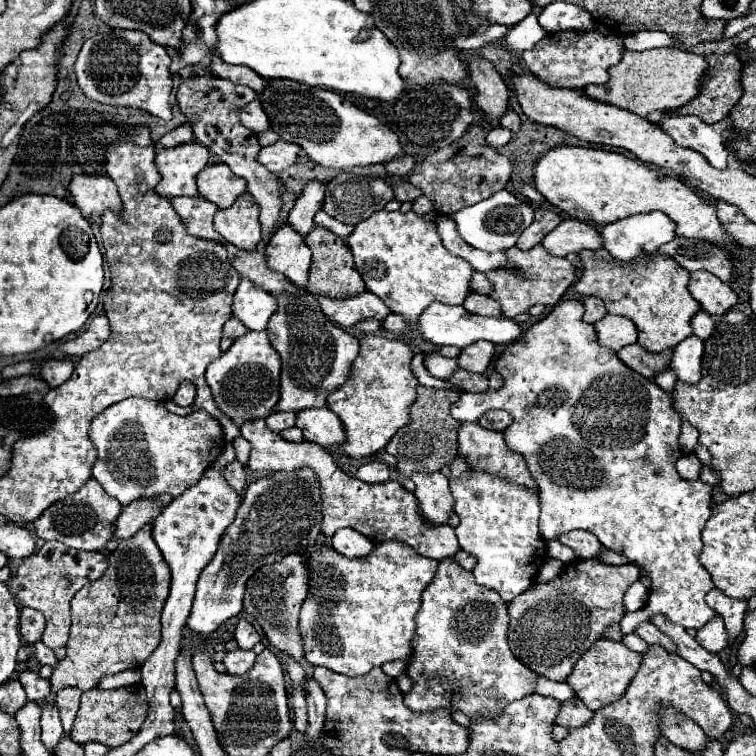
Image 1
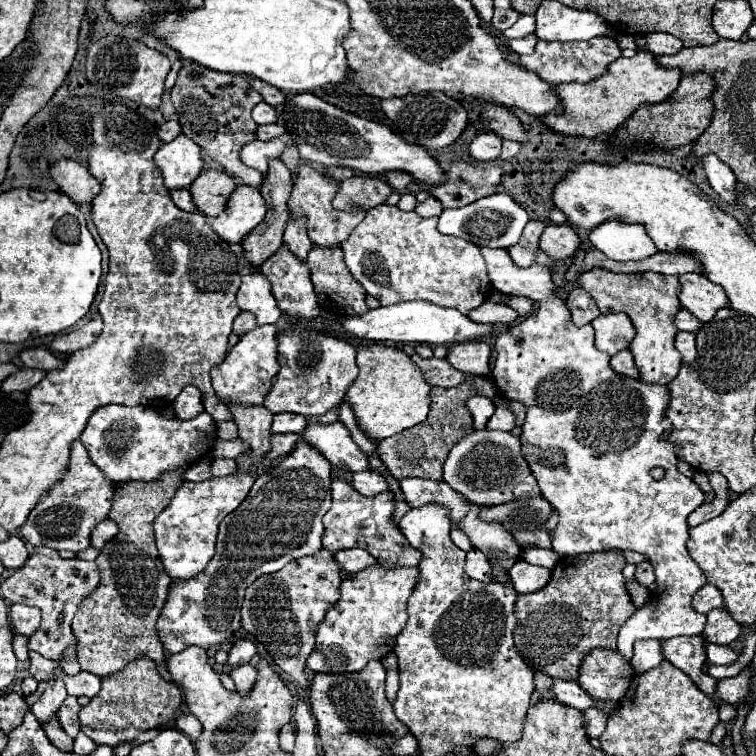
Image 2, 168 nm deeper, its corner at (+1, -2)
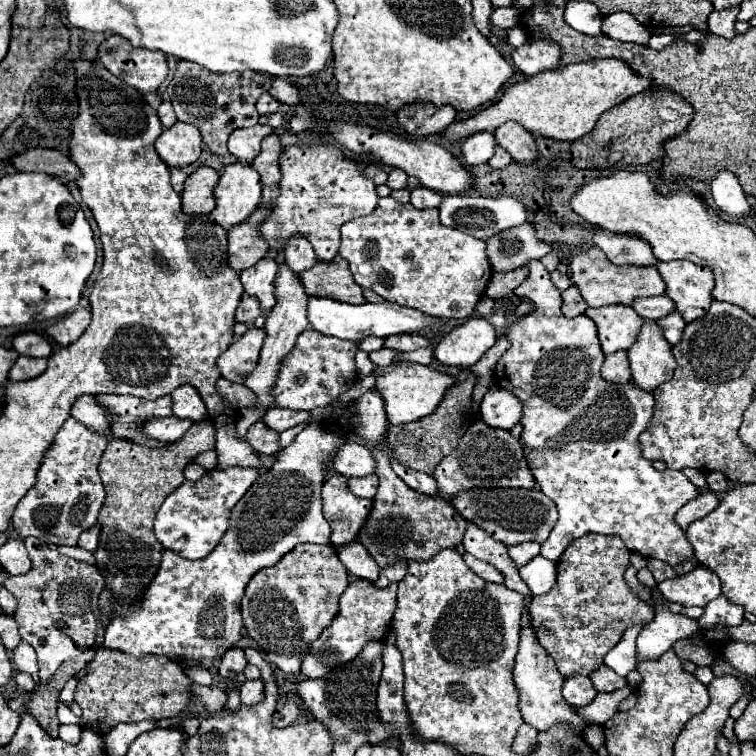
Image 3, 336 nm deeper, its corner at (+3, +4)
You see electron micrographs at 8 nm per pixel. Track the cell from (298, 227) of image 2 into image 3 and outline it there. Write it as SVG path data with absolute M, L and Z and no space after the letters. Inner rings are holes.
M295 234L293 238L289 238L289 242L285 242L283 258L285 258L287 266L297 274L309 270L317 262L311 242L307 238L301 238L301 234Z

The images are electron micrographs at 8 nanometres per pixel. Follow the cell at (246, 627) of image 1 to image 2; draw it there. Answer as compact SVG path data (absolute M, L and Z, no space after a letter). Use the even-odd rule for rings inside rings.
M239 640L233 644L231 652L229 652L229 658L227 658L227 664L231 668L239 666L239 664L247 664L253 656L255 656L255 644L251 640Z

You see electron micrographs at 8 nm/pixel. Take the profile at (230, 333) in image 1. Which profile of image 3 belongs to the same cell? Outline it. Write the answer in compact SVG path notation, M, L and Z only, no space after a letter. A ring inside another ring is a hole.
M243 294L241 304L239 304L239 308L237 308L237 314L235 314L235 320L251 326L257 316L261 316L261 308L259 308L257 298L253 298L253 296L249 296L249 294Z

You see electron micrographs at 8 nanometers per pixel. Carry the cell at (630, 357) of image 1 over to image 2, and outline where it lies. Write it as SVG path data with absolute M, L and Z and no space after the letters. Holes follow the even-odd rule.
M621 350L619 354L615 354L611 358L611 368L617 372L617 374L623 374L623 376L629 376L629 378L637 378L639 370L635 368L635 362L633 362L633 356L629 350Z

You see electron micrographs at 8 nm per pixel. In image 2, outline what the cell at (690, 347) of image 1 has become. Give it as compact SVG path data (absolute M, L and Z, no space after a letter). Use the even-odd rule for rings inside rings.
M677 332L675 348L681 352L685 362L695 360L695 334L693 332Z

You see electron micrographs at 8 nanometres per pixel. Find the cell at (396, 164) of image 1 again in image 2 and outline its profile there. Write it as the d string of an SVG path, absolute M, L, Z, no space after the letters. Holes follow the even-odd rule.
M387 172L385 178L393 190L405 190L405 186L413 180L411 176L407 176L407 172Z

